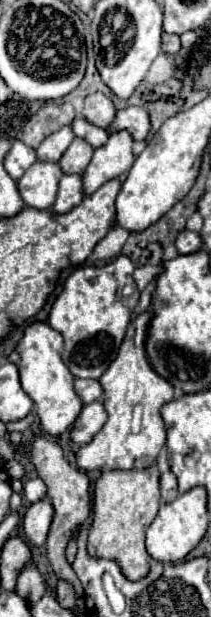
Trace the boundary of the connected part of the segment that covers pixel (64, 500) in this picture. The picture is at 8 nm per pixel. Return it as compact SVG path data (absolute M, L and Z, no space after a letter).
M37 438L33 442L33 448L31 448L31 462L35 464L35 470L37 470L39 478L45 482L47 498L51 500L53 510L55 510L53 522L51 522L51 530L49 530L49 538L47 538L47 556L49 556L51 564L53 564L57 576L63 578L63 580L73 582L75 592L79 596L83 596L81 584L75 578L75 574L71 570L71 564L65 558L65 548L67 548L67 542L79 532L81 524L89 518L91 512L91 482L83 470L77 470L77 468L69 466L69 462L65 460L59 444L53 442L53 440Z

